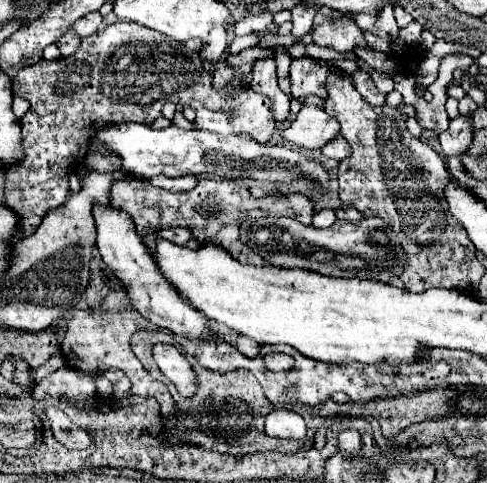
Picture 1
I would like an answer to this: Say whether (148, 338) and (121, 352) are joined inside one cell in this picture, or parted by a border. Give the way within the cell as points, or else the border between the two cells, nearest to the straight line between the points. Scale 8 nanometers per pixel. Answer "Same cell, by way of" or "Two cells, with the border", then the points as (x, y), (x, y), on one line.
Two cells, with the border (134, 334), (130, 338), (130, 344), (133, 353), (137, 356), (137, 359), (139, 359), (139, 361), (143, 364), (143, 367), (151, 375)

